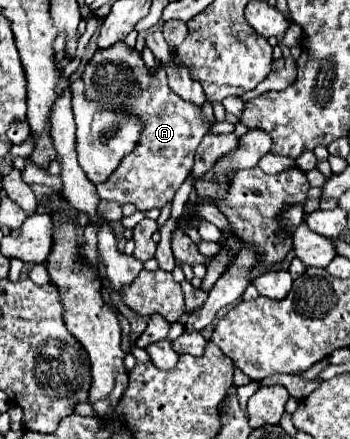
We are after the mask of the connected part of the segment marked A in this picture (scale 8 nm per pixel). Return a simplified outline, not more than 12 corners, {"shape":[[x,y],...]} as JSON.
{"shape":[[124,42],[86,64],[86,100],[142,122],[100,200],[162,208],[208,132]]}

